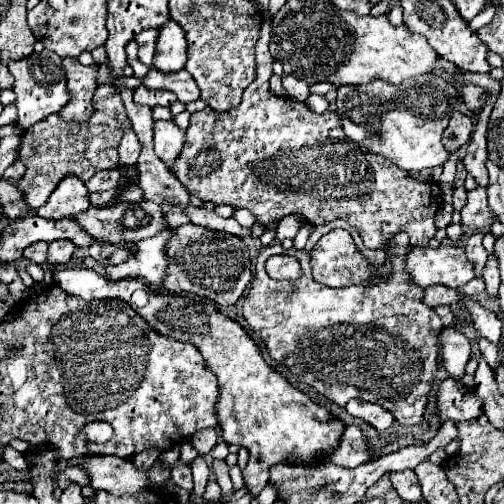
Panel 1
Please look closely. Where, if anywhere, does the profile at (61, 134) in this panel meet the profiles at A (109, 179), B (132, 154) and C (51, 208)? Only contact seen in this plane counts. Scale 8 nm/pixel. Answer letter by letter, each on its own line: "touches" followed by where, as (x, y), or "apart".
A: touches (100, 171)
B: touches (118, 146)
C: touches (57, 185)

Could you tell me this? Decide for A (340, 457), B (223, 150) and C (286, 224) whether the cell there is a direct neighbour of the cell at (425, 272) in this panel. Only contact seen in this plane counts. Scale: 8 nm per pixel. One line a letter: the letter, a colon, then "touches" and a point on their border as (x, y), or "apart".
A: apart
B: touches (418, 245)
C: apart

